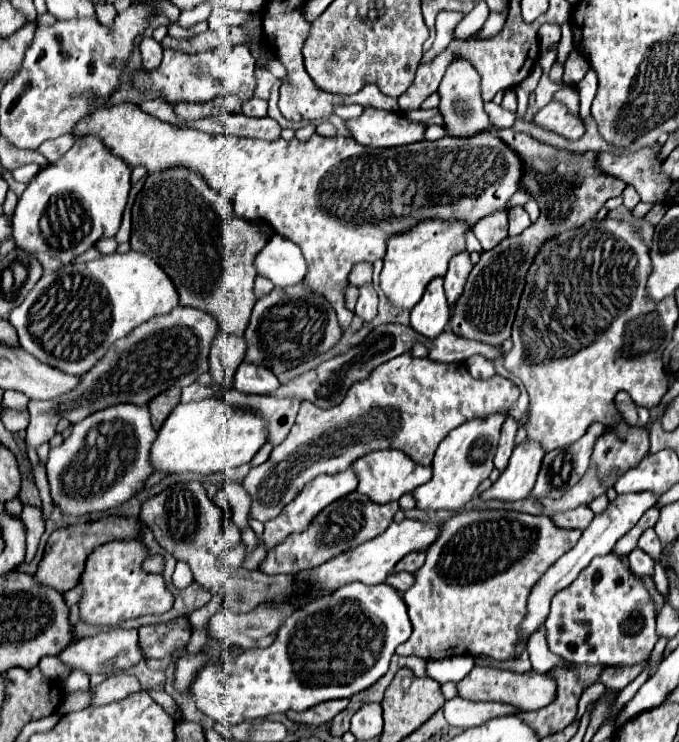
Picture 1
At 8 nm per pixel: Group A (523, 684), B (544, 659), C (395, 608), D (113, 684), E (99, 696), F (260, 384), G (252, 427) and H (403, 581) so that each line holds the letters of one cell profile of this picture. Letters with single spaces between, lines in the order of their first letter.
A
B
C
D E
F
G
H

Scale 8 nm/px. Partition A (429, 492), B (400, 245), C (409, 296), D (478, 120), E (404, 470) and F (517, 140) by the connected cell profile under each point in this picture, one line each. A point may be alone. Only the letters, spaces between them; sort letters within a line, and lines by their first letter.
A
B C
D
E
F

